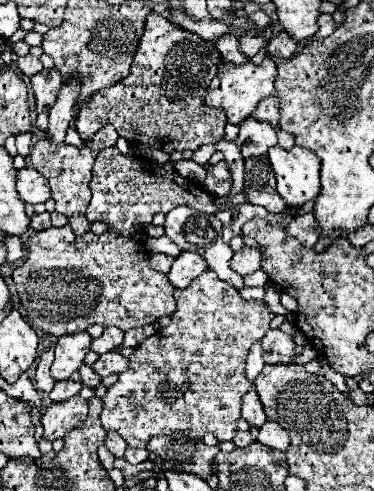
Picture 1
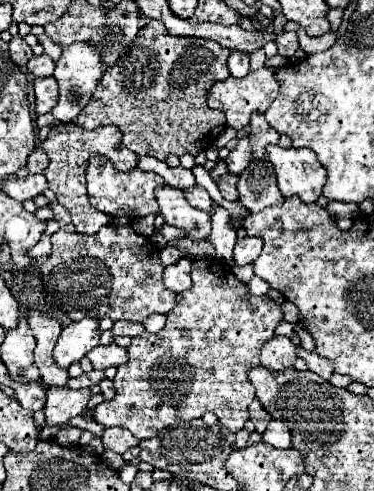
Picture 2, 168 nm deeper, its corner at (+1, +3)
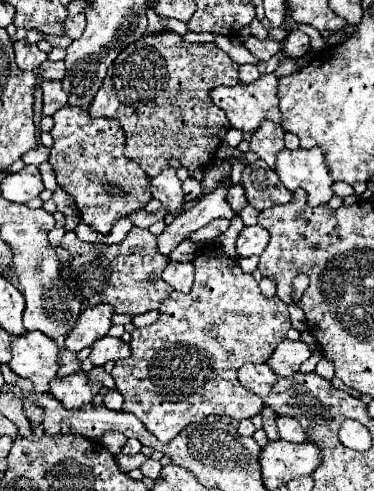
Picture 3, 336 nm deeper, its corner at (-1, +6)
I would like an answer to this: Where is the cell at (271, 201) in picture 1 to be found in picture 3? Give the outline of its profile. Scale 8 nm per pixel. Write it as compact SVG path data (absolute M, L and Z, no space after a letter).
M262 159L244 167L242 185L248 203L258 211L270 209L274 205L286 205L292 197L292 193L280 183L278 175L272 169L268 169L268 165Z

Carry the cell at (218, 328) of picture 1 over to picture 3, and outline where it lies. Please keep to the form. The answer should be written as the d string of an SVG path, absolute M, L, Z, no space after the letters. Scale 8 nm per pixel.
M206 247L196 255L192 265L196 267L196 281L192 291L186 295L172 293L168 299L164 299L158 307L158 321L144 329L134 329L130 341L132 355L128 359L116 361L110 373L116 381L116 389L124 397L124 411L136 415L146 431L162 443L170 443L188 425L198 423L208 415L242 421L262 411L262 399L252 391L246 391L240 385L236 373L246 363L266 363L292 327L288 305L278 297L264 297L256 279L250 273L242 273L238 259L228 255L224 249Z

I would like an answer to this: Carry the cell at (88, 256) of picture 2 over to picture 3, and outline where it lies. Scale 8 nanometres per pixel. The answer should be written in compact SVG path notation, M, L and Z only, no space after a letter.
M132 227L118 245L84 243L76 237L76 233L68 231L62 239L62 247L74 255L74 261L70 263L72 277L88 305L108 303L116 309L116 313L142 315L146 311L158 309L160 303L174 291L160 277L162 269L168 265L168 259L156 253L156 237L148 229Z

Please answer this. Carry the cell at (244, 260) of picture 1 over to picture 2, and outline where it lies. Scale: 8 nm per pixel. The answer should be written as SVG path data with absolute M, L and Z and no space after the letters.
M246 236L246 238L242 238L242 240L236 242L236 248L234 248L234 262L236 262L238 266L254 264L256 258L260 256L260 250L262 250L262 240L252 238L252 236Z

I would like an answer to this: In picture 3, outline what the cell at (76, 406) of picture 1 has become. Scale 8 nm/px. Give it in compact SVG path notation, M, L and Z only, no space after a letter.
M76 371L68 377L62 379L52 379L50 385L50 393L66 407L66 409L76 409L82 407L86 403L92 403L92 399L98 395L98 391L102 389L100 383L92 383L88 379L86 371Z

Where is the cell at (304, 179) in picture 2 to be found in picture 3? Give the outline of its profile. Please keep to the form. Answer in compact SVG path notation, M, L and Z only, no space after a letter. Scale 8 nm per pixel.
M320 147L310 151L280 151L276 157L276 173L288 191L296 191L298 187L304 189L308 193L308 205L312 207L328 203L334 195L334 181Z

